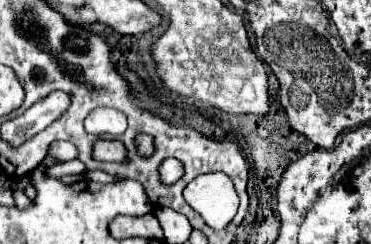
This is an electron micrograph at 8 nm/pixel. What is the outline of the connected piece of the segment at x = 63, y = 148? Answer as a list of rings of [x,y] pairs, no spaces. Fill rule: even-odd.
[[[56,141],[51,144],[49,155],[60,161],[69,161],[77,158],[78,151],[70,142]]]

